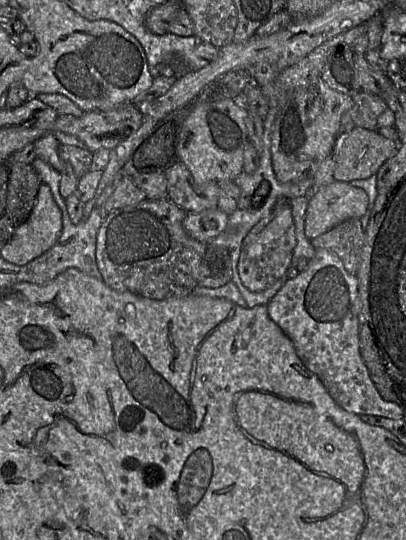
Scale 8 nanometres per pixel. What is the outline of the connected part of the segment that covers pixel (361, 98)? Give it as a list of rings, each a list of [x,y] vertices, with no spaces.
[[[362,90],[357,92],[352,99],[353,107],[343,114],[337,137],[341,137],[355,127],[377,131],[378,117],[388,107],[380,96],[369,94]]]

